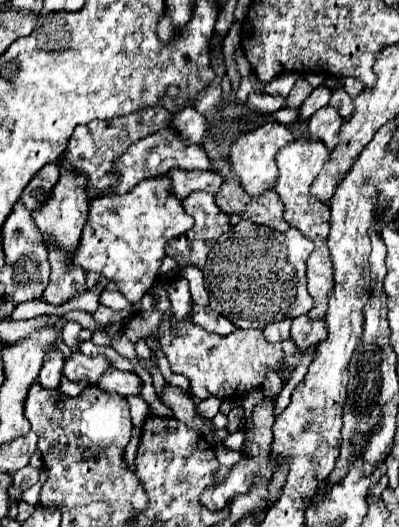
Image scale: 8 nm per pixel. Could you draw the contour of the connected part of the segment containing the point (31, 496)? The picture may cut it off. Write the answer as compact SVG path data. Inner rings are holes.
M43 467L40 473L40 480L30 489L26 490L22 494L22 500L29 503L30 505L36 505L39 500L40 490L42 485L44 485L47 479L47 471L46 468Z

